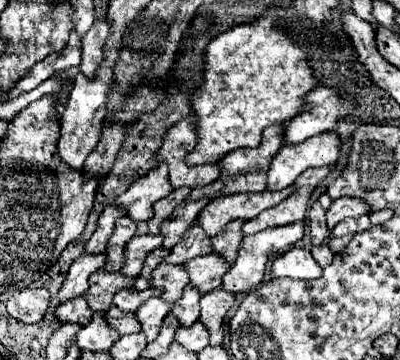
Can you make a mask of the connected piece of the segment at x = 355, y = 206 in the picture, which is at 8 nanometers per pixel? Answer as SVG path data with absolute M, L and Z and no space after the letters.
M337 198L333 206L327 210L327 222L329 228L333 228L337 222L345 218L359 218L363 214L369 214L371 208L361 198Z

